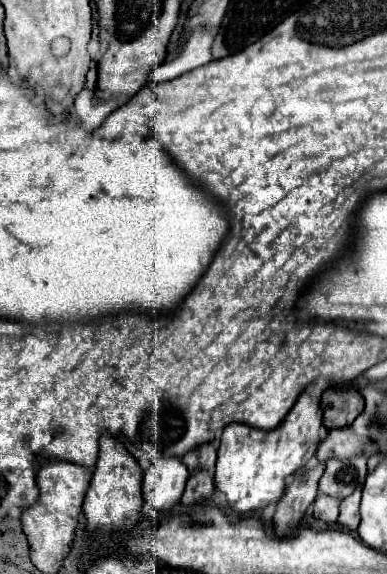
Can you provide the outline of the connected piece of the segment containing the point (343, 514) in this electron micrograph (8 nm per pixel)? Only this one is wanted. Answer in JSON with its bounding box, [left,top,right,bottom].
[337,489,361,531]

